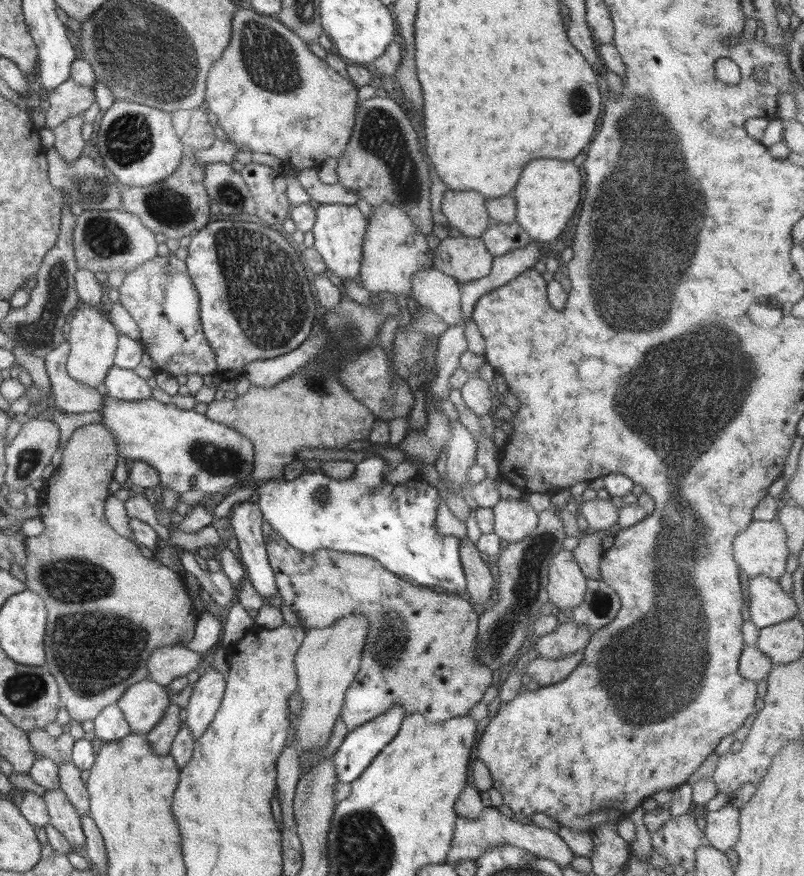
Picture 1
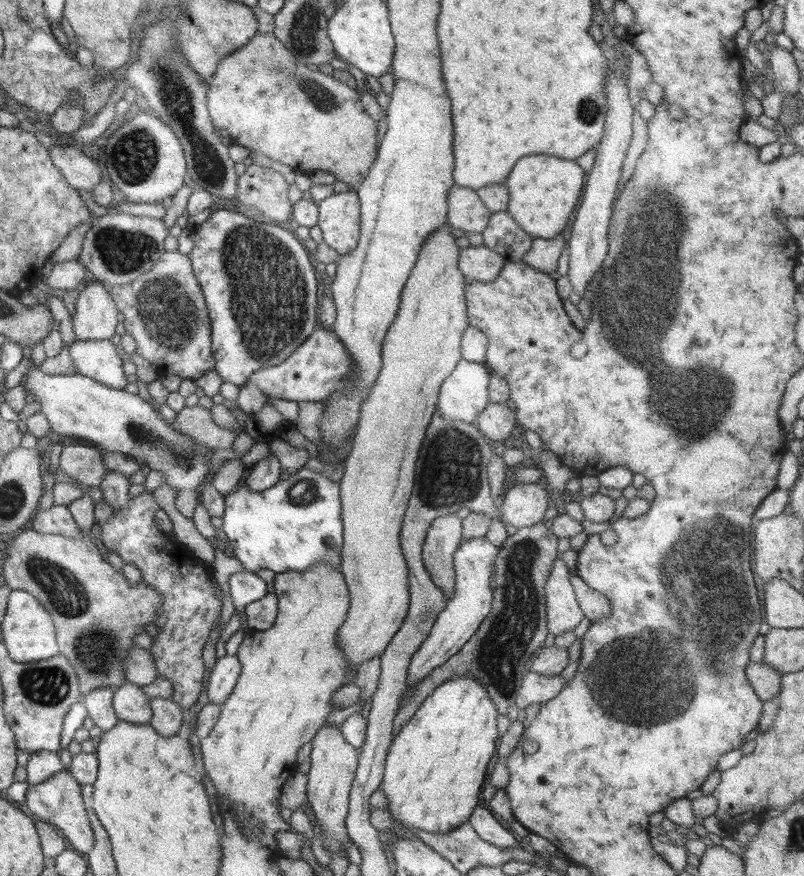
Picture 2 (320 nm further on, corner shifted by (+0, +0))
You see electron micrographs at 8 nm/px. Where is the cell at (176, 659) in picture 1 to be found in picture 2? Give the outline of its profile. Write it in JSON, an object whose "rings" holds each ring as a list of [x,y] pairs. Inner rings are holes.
{"rings":[[[134,646],[128,650],[126,660],[124,660],[123,664],[123,671],[125,680],[128,683],[140,686],[152,684],[158,676],[152,655],[146,649],[138,646]]]}

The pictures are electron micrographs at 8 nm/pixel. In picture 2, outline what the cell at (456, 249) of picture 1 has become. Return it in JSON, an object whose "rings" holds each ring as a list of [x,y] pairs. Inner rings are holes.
{"rings":[[[484,245],[460,249],[458,257],[459,269],[468,283],[492,282],[500,274],[505,261],[500,253]]]}

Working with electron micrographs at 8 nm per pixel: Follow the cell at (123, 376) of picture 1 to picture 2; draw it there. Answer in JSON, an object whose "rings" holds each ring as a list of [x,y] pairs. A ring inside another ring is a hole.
{"rings":[[[76,340],[70,344],[74,370],[108,387],[122,389],[128,383],[122,369],[122,358],[110,340]]]}

